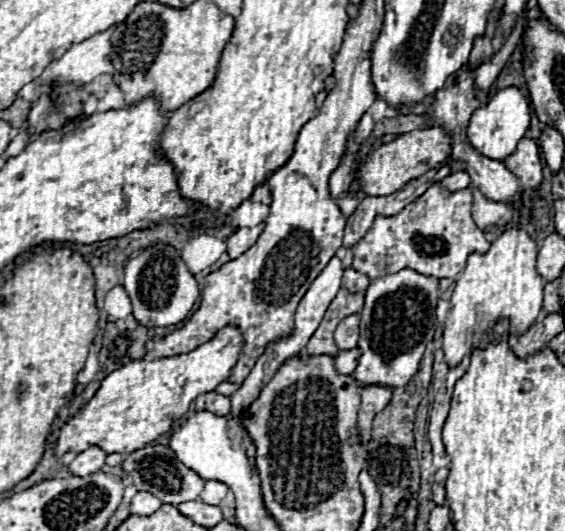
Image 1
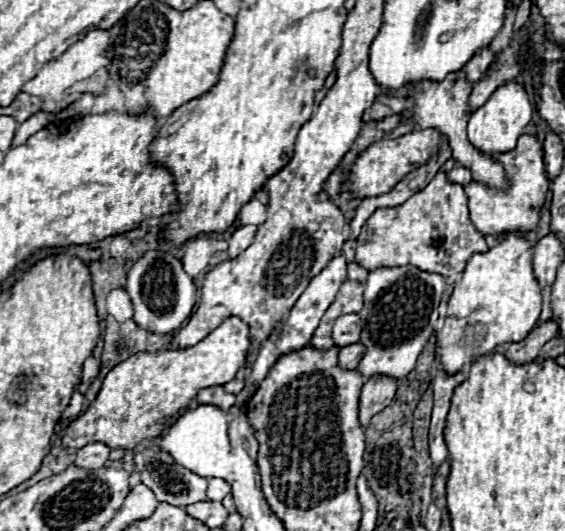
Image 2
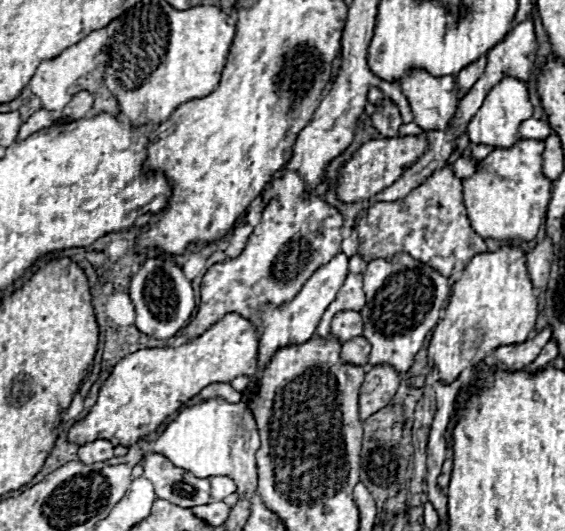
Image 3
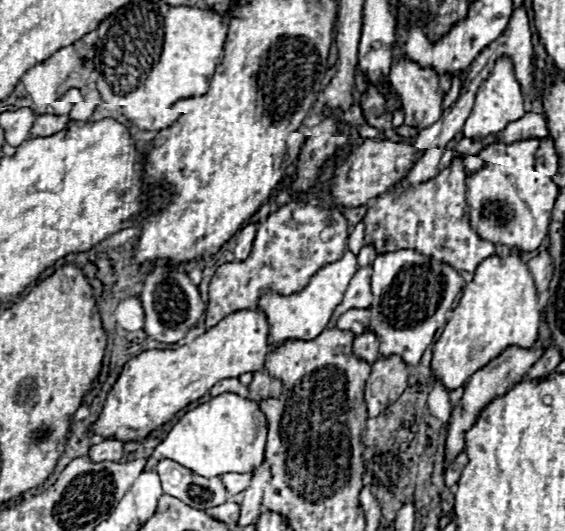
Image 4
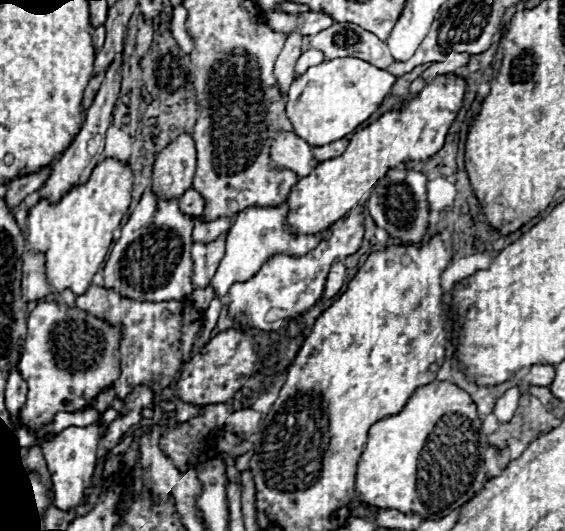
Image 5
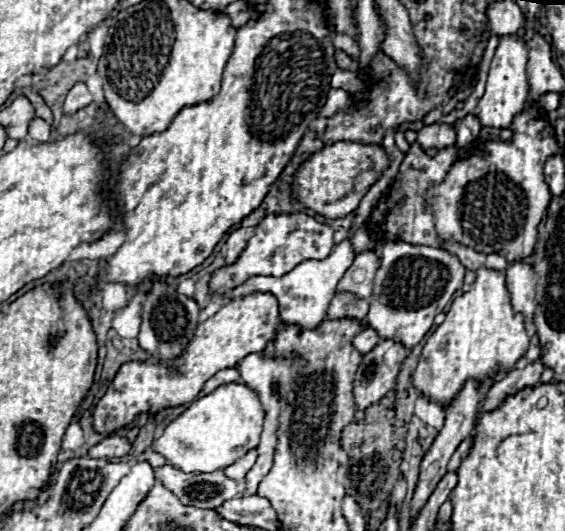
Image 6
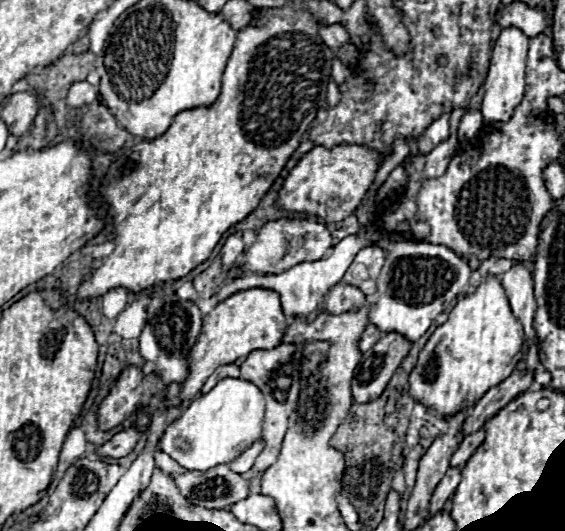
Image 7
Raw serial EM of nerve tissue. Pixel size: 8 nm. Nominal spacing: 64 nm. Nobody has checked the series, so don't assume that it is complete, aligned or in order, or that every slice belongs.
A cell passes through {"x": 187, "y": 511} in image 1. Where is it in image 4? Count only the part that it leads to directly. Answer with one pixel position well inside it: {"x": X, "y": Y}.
{"x": 228, "y": 513}

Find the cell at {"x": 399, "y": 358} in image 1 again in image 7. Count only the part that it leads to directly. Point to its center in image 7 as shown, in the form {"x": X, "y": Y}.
{"x": 420, "y": 280}

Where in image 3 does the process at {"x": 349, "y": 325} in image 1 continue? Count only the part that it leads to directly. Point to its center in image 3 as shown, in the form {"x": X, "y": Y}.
{"x": 348, "y": 325}

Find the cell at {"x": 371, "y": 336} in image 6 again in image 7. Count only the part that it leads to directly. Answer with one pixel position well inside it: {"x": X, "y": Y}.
{"x": 371, "y": 336}

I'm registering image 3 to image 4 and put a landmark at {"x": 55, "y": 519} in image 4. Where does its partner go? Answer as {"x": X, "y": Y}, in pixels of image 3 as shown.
{"x": 47, "y": 518}

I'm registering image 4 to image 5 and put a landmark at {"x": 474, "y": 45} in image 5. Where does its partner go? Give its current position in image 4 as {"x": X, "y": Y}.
{"x": 85, "y": 464}

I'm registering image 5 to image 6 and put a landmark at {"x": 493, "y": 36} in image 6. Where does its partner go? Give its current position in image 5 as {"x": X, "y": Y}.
{"x": 88, "y": 519}

